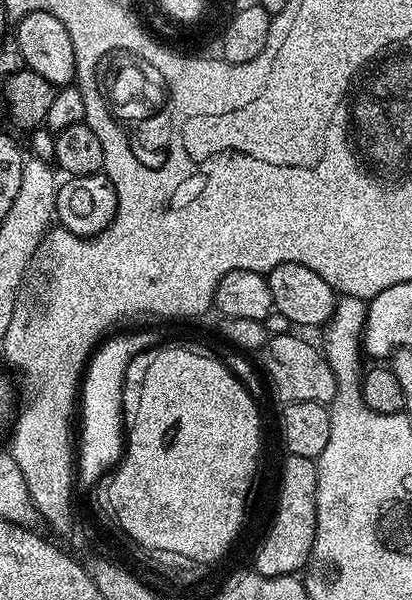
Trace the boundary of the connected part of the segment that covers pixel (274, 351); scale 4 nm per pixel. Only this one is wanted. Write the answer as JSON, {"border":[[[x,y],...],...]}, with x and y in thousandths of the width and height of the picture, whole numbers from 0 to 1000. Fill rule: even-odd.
{"border":[[[704,552],[687,558],[660,558],[643,570],[633,602],[643,607],[643,622],[653,627],[653,642],[682,672],[774,672],[806,677],[818,657],[818,633],[808,613],[794,605],[786,587],[750,568],[718,562]]]}

